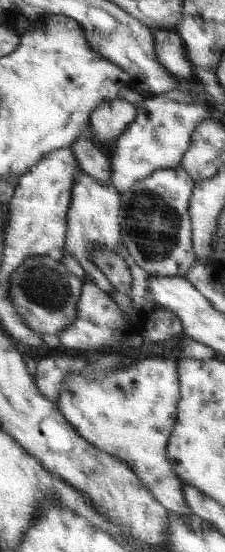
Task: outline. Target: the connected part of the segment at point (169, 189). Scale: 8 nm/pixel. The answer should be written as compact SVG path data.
M163 168L155 170L145 179L141 179L131 189L121 192L120 196L120 225L121 238L124 248L132 256L134 262L148 274L157 276L184 277L184 275L197 262L191 238L191 221L189 216L189 203L194 185L197 181L182 168Z

